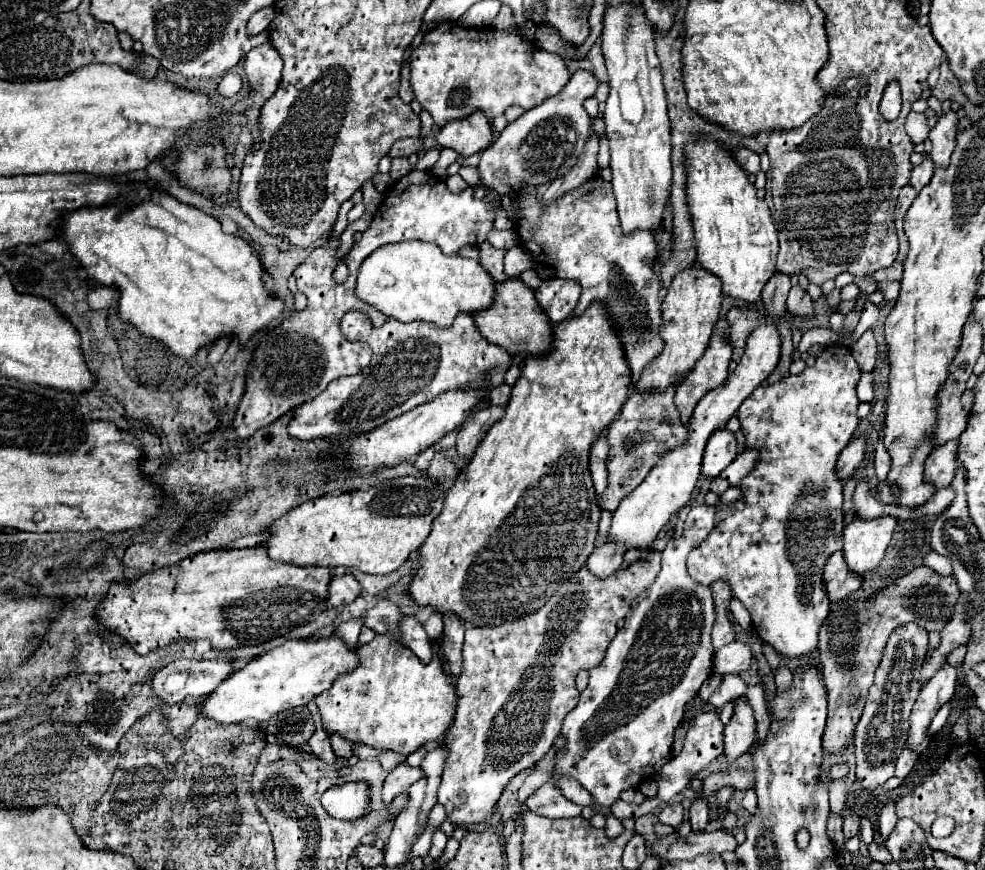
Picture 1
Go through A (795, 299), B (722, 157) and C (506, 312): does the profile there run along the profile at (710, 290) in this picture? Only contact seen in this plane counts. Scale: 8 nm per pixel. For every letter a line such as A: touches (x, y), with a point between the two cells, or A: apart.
A: apart
B: touches (713, 274)
C: apart

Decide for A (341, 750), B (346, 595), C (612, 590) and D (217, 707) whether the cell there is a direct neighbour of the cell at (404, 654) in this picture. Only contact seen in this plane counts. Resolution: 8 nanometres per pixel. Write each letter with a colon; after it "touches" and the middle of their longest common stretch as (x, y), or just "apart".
A: touches (342, 737)
B: apart
C: touches (456, 706)
D: touches (346, 673)

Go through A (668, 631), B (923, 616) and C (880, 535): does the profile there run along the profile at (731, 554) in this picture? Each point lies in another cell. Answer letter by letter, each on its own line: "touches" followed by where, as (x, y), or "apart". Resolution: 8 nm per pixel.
A: touches (688, 556)
B: touches (821, 625)
C: touches (842, 538)

